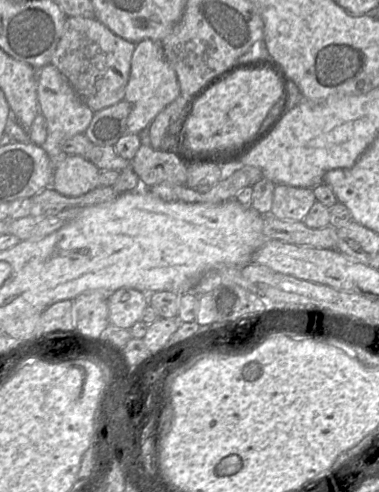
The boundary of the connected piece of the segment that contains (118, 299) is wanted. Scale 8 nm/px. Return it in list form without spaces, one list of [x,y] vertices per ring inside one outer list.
[[[120,288],[108,294],[109,323],[123,329],[131,329],[142,320],[148,306],[148,294],[133,288]]]

